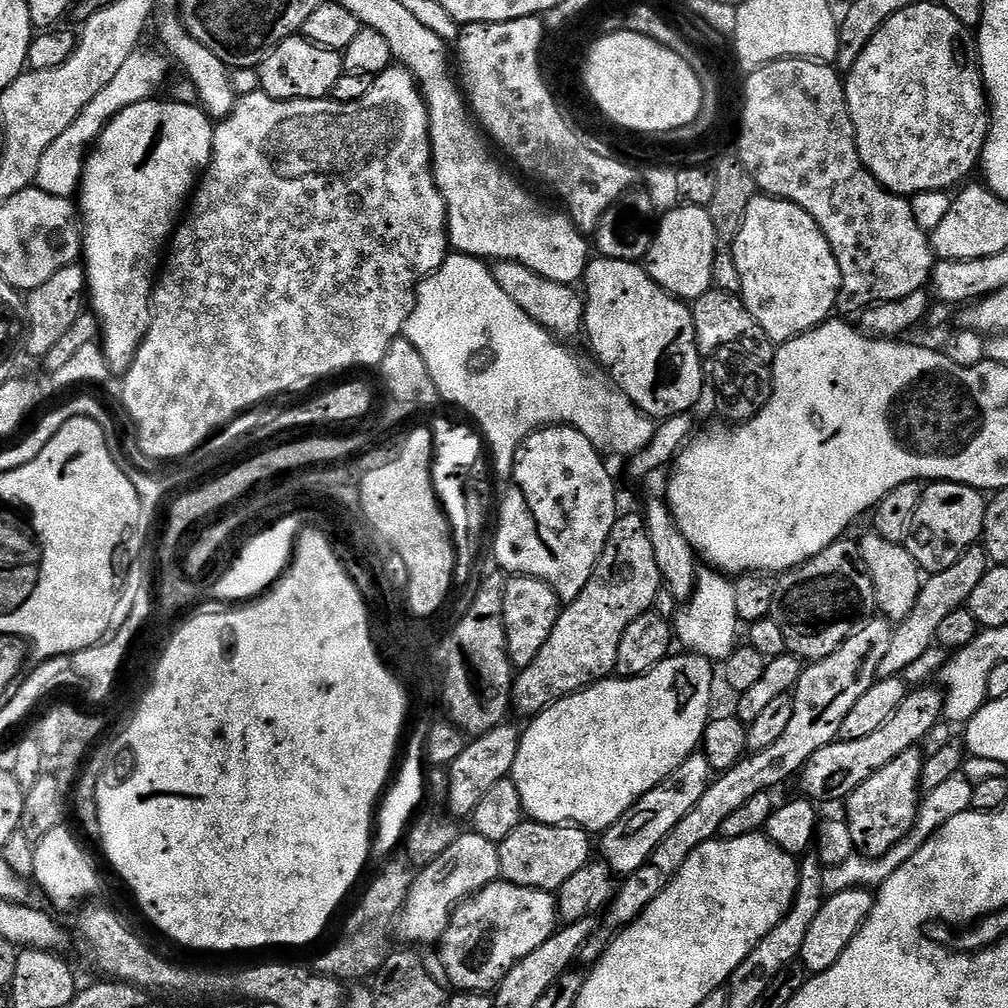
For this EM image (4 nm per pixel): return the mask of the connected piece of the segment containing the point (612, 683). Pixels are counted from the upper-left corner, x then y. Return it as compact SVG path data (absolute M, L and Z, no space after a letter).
M669 655L668 659L663 660L658 666L654 666L641 676L609 678L600 680L596 684L589 684L581 692L575 692L574 695L559 700L557 704L551 704L545 712L541 712L529 723L532 725L528 729L526 727L523 729L518 746L518 758L514 758L510 778L514 782L514 786L518 786L518 794L522 794L522 806L525 813L535 823L567 824L579 826L592 834L603 833L605 828L617 824L650 790L654 790L663 780L669 779L672 772L678 770L678 766L682 766L682 762L701 747L704 731L710 719L708 711L712 708L712 668L714 668L714 664L713 661L701 656L676 655Z

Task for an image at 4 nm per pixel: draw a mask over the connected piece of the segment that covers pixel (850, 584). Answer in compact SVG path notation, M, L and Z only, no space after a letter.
M848 539L835 540L830 546L826 546L826 550L822 550L822 554L814 554L814 558L810 558L798 568L789 568L776 580L771 619L776 620L782 629L782 634L786 637L787 651L802 662L815 662L834 654L834 650L838 650L842 642L859 632L877 615L874 582L870 578L870 570L866 570L859 543L855 539Z

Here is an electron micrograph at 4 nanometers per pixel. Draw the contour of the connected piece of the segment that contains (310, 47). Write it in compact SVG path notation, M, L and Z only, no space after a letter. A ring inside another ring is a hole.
M297 34L286 38L262 61L258 69L260 89L275 100L323 100L331 97L334 82L344 73L341 53L318 46Z

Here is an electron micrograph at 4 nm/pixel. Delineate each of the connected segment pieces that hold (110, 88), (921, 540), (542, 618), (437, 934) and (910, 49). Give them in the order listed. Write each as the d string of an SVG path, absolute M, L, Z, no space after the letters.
M138 50L126 58L125 65L118 70L113 81L101 92L94 94L94 98L86 102L82 114L78 114L78 118L74 118L74 122L66 126L66 131L54 138L54 142L50 142L50 150L42 154L42 166L38 166L35 187L52 196L75 197L80 186L80 177L84 175L84 161L100 135L104 133L104 127L121 110L138 102L155 99L159 95L158 90L163 86L170 66L172 67L171 61L163 53L144 51Z
M949 480L929 483L922 494L922 502L918 502L918 514L914 514L914 526L910 526L906 545L920 569L933 574L958 562L984 535L985 507L986 496L981 489L951 484Z
M509 575L504 581L502 598L502 618L506 626L506 650L513 669L519 670L530 666L538 658L546 638L554 634L554 626L562 611L562 601L558 594L546 582L529 576Z
M465 831L443 852L430 866L419 869L412 877L412 885L404 908L396 916L394 936L405 940L405 945L432 944L442 938L450 918L456 912L457 906L469 900L495 880L500 875L500 850L498 845L490 842L490 838L482 838L482 834Z
M917 2L906 10L898 10L898 14L890 17L882 26L882 30L878 30L878 34L874 34L874 38L870 38L870 42L866 42L866 50L862 50L858 62L854 62L852 69L846 73L844 93L854 126L858 154L862 158L866 170L870 170L870 174L874 174L874 178L886 191L892 192L896 196L913 198L912 196L918 195L919 192L940 192L943 188L952 187L955 189L969 179L967 176L972 171L974 173L977 171L980 155L984 152L984 144L988 141L988 125L990 123L988 93L984 91L984 75L980 72L980 57L977 45L974 43L973 33L965 28L962 22L958 22L958 18L954 18L954 14L950 14L950 10L942 10L942 6L938 6L934 2L928 2L928 4Z

